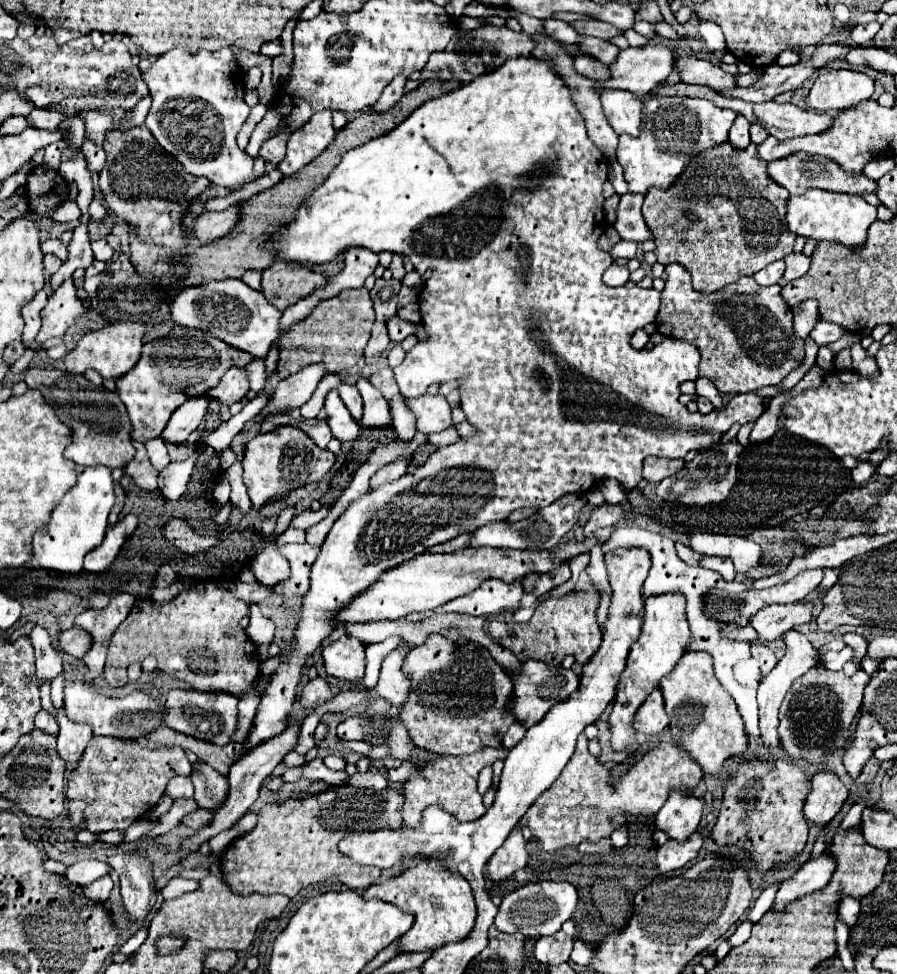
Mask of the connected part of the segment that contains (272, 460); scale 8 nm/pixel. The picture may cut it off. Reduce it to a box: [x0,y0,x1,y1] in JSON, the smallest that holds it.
[243,426,335,508]

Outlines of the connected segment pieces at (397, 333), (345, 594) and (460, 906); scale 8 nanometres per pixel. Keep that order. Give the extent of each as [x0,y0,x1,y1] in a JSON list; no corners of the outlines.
[[385,316,417,344],[245,58,765,750],[363,862,477,952]]

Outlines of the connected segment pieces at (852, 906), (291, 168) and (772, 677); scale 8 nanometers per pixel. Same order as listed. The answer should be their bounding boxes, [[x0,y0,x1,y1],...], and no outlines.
[[839,896,859,928],[279,110,335,176],[757,630,819,750]]

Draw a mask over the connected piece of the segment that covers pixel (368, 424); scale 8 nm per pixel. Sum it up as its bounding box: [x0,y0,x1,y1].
[355,378,391,428]

